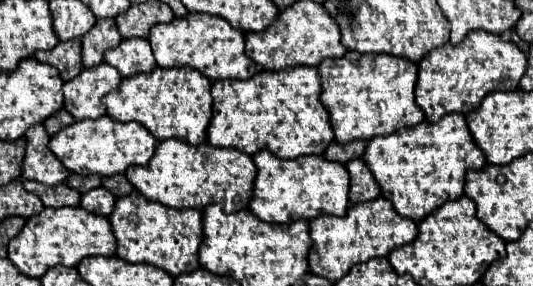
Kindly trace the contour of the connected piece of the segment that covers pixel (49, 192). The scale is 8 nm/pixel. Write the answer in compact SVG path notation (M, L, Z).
M24 182L24 188L28 192L34 192L40 196L44 206L50 208L62 208L62 206L78 206L80 204L80 194L74 188L68 188L66 184L56 184L56 186L46 186L38 182Z

